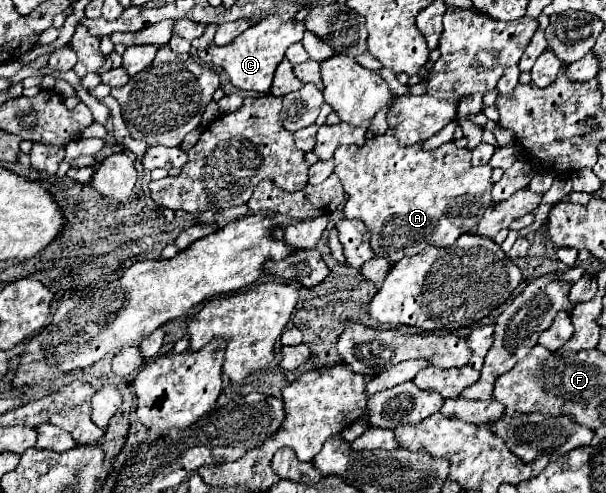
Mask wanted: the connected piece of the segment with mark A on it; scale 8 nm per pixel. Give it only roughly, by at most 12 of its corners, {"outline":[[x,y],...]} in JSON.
{"outline":[[445,143],[343,145],[333,173],[377,257],[447,247],[491,167]]}

